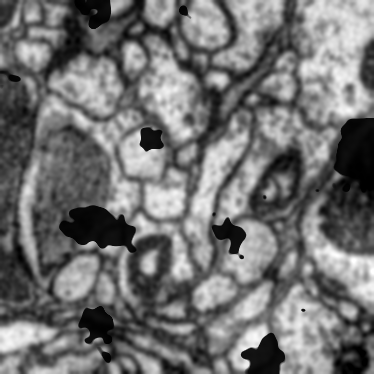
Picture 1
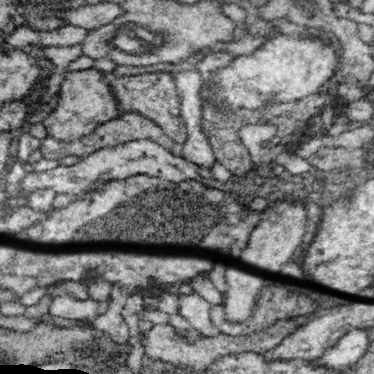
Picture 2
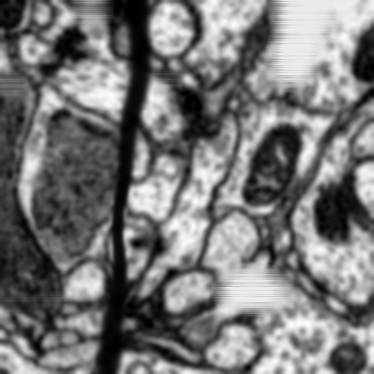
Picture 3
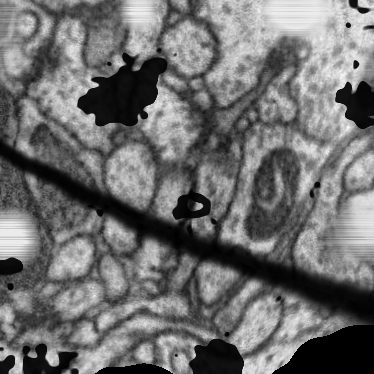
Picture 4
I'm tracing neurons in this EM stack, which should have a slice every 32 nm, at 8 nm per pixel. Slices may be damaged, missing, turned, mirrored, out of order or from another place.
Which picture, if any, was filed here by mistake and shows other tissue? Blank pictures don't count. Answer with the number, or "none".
2

